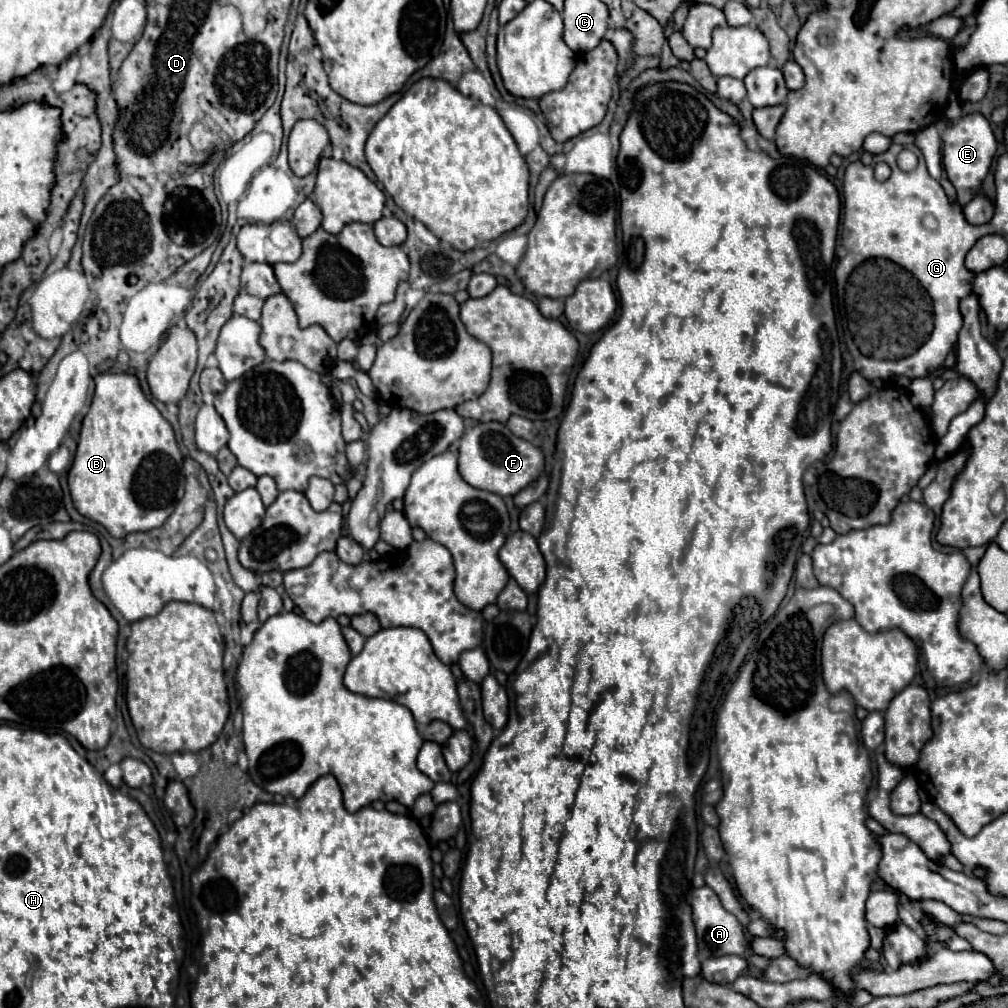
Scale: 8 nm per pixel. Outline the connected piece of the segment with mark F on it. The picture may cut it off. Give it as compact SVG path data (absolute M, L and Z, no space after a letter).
M498 421L478 423L472 429L468 429L458 443L458 451L460 451L458 471L462 479L476 489L498 493L500 497L516 495L544 469L542 451L532 443L514 437L510 429Z

